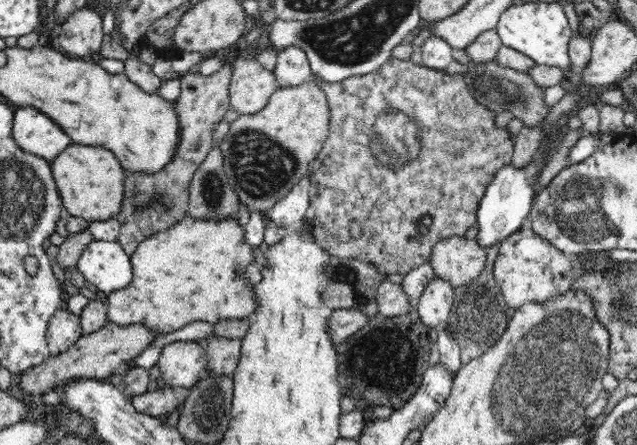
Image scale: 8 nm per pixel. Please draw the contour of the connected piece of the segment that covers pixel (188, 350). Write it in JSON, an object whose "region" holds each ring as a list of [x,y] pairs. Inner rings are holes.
{"region":[[[177,341],[162,348],[157,366],[160,368],[160,377],[168,386],[191,389],[197,384],[207,360],[203,343]]]}

